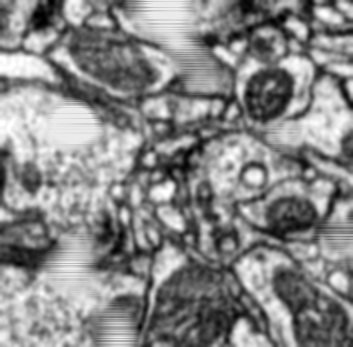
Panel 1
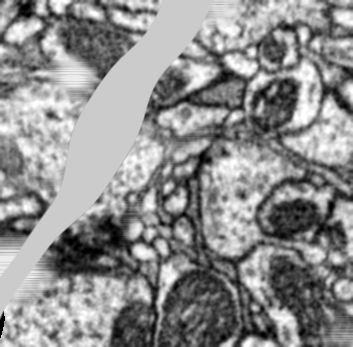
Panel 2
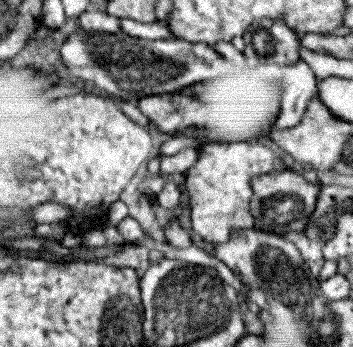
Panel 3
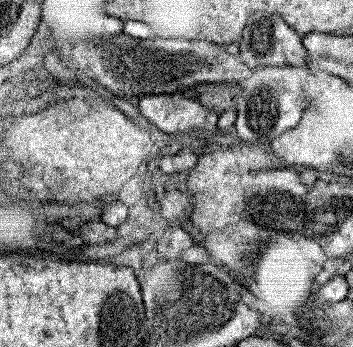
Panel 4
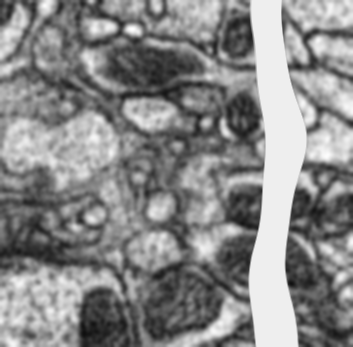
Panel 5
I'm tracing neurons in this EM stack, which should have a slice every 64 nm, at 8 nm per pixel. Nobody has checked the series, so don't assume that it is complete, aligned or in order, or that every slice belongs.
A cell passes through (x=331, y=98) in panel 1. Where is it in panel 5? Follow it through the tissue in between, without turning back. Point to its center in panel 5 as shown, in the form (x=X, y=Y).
(x=337, y=145)

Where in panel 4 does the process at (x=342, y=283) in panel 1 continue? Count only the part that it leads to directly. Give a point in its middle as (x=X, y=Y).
(x=337, y=291)

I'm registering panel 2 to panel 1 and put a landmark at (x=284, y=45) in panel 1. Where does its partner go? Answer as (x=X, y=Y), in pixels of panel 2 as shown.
(x=292, y=50)

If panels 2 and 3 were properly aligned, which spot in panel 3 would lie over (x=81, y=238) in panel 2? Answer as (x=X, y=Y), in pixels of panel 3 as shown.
(x=72, y=232)

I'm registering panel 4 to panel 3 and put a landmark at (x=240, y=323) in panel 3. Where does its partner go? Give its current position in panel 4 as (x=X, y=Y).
(x=240, y=323)

